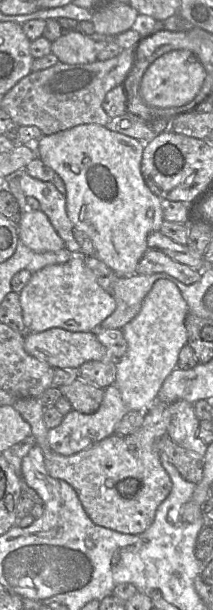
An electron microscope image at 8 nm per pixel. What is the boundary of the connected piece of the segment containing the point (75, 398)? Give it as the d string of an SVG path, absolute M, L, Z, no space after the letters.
M75 378L71 383L62 385L58 389L70 402L73 410L86 415L94 414L104 398L104 389L79 378Z

